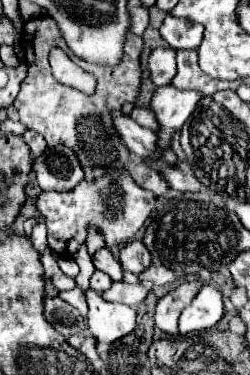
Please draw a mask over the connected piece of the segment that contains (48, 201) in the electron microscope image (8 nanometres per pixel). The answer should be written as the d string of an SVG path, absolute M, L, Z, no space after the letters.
M121 170L119 180L113 182L87 182L81 180L71 192L41 192L37 196L37 210L47 218L49 240L83 244L89 236L89 226L95 226L105 240L105 246L117 246L133 240L137 230L145 224L151 210L155 210L157 196L139 188L127 170Z

